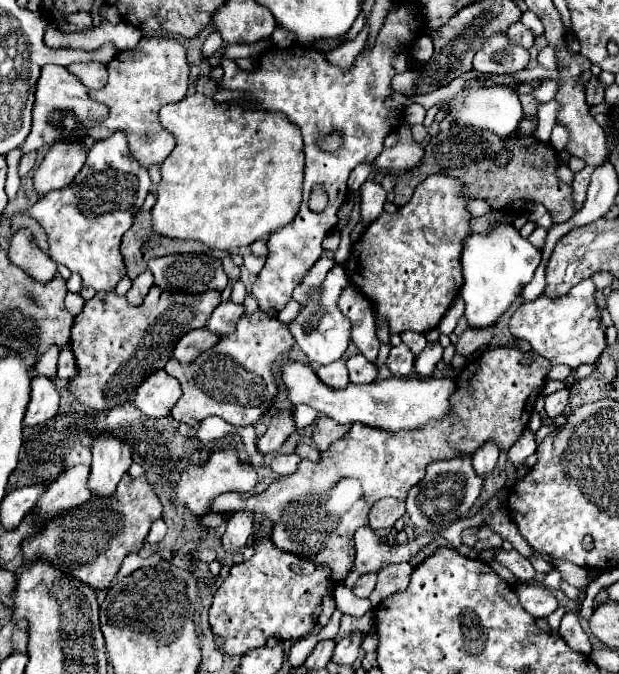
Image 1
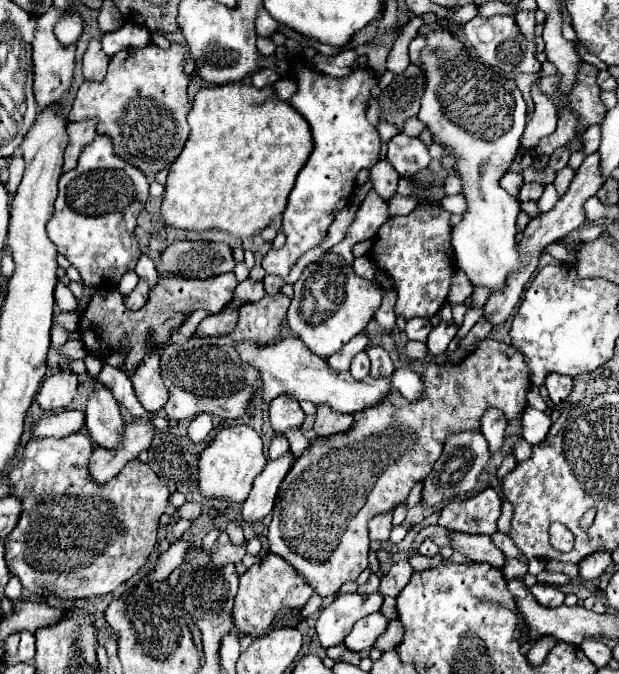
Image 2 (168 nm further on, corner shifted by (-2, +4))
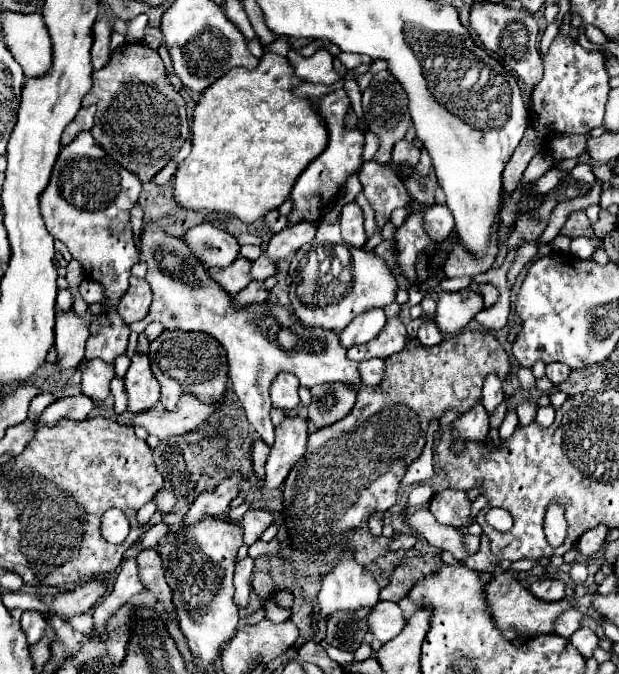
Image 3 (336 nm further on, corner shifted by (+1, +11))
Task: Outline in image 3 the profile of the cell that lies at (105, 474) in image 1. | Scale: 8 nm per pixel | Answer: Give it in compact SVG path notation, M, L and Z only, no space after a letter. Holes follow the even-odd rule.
M90 359L82 369L82 393L90 397L94 403L106 401L110 395L110 381L114 377L114 367L100 361Z

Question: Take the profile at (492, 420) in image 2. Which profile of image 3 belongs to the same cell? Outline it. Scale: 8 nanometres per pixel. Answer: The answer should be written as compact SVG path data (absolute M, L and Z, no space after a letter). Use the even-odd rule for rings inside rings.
M488 377L484 381L484 391L482 391L482 405L488 415L496 411L496 407L502 403L504 393L502 393L502 381L498 377Z

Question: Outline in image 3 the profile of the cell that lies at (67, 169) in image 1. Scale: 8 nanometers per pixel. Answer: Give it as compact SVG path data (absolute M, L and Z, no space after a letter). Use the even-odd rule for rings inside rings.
M90 105L90 107L84 107L78 111L78 115L74 117L74 121L68 125L68 129L64 129L64 137L62 137L62 147L66 147L80 131L90 131L92 125L94 125L94 113L96 113L96 107Z

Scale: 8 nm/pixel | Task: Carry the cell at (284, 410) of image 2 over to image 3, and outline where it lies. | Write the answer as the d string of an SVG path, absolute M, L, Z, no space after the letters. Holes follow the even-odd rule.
M282 373L272 381L270 385L270 397L272 397L272 407L292 411L300 405L298 397L298 381L290 373Z

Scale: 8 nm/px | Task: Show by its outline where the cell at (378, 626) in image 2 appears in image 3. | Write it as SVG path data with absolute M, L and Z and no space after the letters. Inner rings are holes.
M378 601L372 613L366 619L368 631L382 643L390 641L400 633L400 629L406 625L406 619L396 603L388 601Z

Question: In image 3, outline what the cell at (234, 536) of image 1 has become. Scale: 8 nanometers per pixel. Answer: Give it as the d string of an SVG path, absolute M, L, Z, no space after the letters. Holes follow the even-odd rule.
M286 417L282 425L276 427L276 441L270 449L268 461L264 465L264 489L272 491L284 483L284 477L292 465L304 455L308 439L308 421L302 417Z

